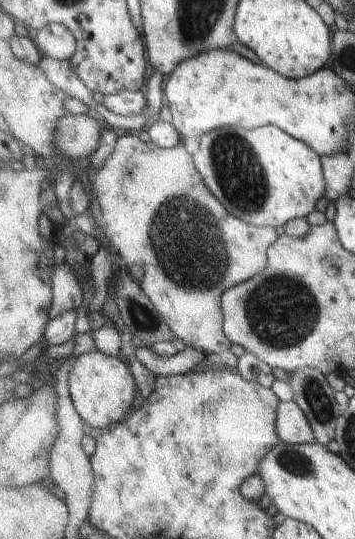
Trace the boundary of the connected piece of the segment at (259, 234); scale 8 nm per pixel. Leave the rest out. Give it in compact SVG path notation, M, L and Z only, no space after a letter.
M121 133L112 155L96 166L93 172L89 165L81 171L80 176L90 185L92 194L99 200L100 221L112 249L122 257L127 267L142 267L142 289L151 297L178 339L186 346L206 354L220 355L231 349L233 343L223 330L224 292L242 281L247 282L266 269L268 253L280 236L277 228L259 228L230 215L206 187L192 155L184 145L164 149L153 141L142 141L135 133Z

